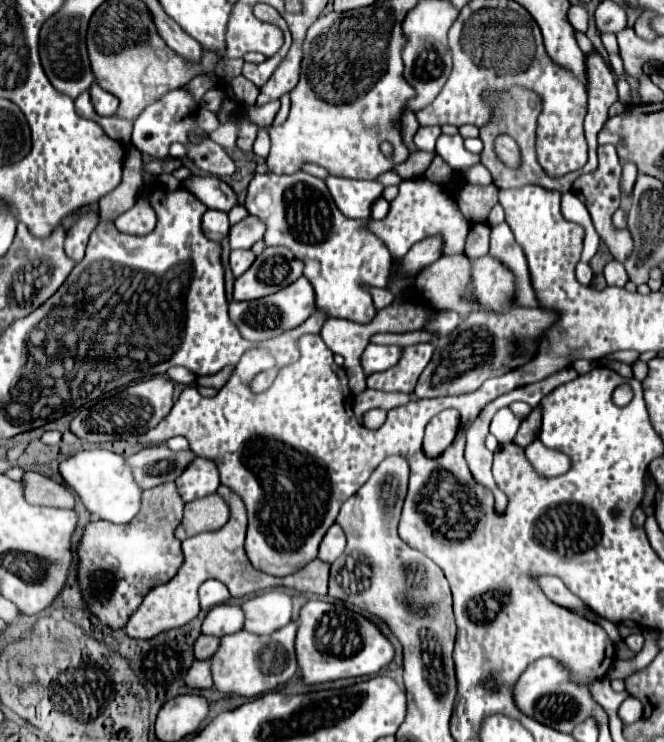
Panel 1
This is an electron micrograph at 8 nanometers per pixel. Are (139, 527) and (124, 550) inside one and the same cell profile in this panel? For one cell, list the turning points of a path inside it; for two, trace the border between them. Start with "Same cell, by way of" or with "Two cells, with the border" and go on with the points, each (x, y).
Same cell, by way of (135, 539)

